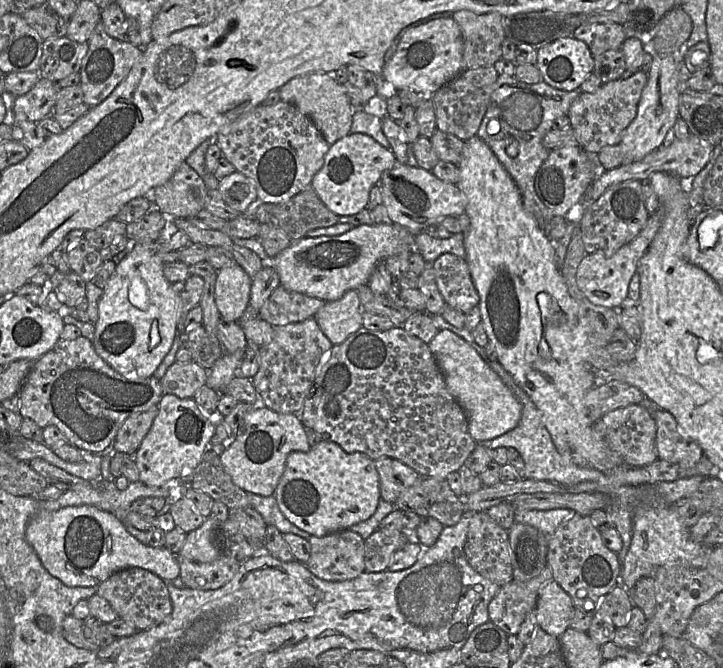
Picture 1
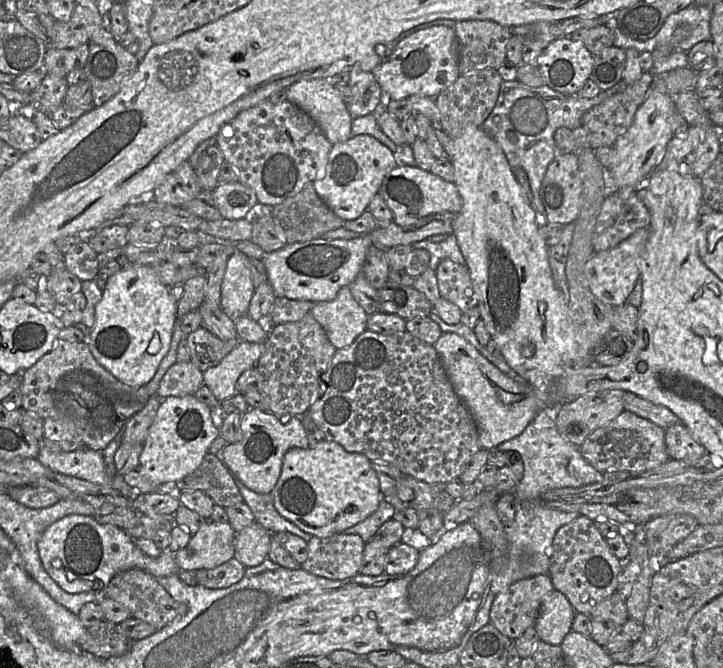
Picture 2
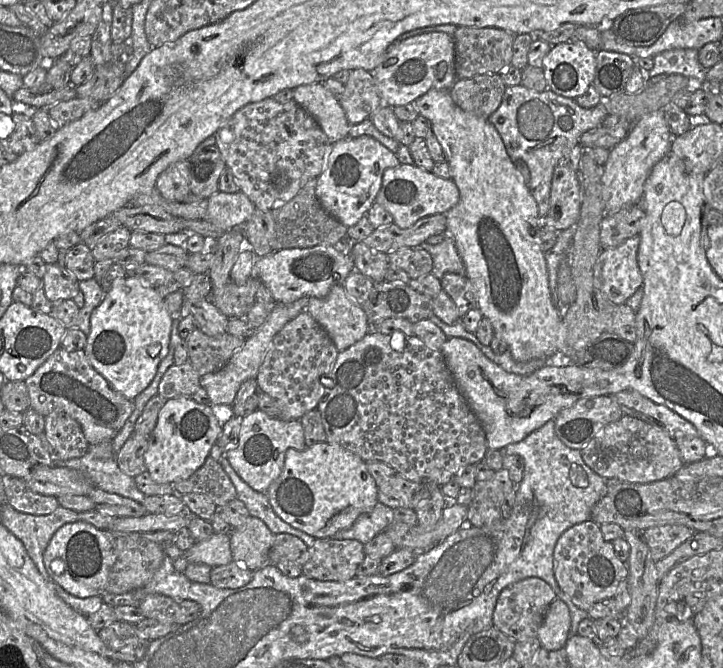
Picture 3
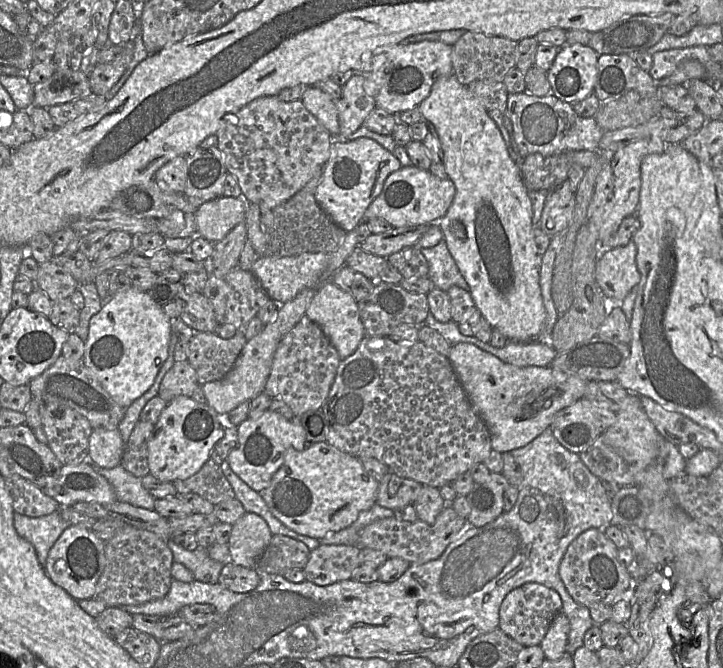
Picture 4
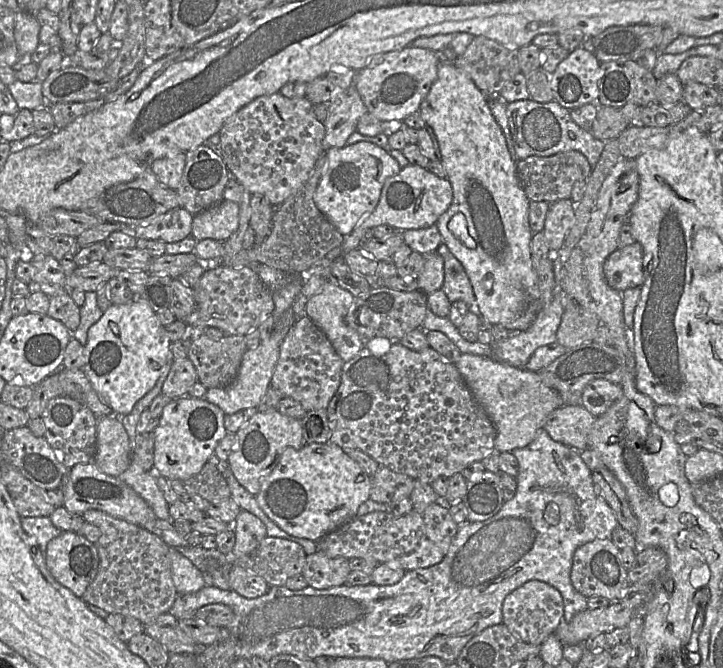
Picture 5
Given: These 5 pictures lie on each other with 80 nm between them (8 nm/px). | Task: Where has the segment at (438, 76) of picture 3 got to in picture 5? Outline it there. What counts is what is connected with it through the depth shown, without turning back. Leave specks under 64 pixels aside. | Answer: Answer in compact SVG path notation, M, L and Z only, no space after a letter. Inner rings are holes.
M410 45L375 57L365 68L356 71L354 85L368 113L382 122L402 122L409 115L419 111L422 101L438 77L441 55L429 49Z

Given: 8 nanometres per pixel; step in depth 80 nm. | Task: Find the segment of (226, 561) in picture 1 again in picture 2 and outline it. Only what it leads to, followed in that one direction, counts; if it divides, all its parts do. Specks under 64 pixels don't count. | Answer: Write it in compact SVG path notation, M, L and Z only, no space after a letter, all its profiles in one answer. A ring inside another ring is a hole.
M235 557L212 569L195 570L197 585L209 589L228 588L238 583L245 575L244 567Z

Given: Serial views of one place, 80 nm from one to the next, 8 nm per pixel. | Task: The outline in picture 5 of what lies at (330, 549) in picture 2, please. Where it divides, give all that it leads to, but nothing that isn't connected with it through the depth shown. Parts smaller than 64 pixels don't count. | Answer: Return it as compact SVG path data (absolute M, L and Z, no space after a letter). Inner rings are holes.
M321 551L307 555L302 572L308 586L318 590L344 585L350 573L350 560L330 558Z

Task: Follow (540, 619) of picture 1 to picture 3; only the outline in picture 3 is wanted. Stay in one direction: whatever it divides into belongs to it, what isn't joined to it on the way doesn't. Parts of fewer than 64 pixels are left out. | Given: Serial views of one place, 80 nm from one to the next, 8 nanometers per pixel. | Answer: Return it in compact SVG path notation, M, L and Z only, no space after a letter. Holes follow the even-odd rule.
M556 598L549 606L537 637L542 648L549 651L565 647L569 639L571 614L567 604Z

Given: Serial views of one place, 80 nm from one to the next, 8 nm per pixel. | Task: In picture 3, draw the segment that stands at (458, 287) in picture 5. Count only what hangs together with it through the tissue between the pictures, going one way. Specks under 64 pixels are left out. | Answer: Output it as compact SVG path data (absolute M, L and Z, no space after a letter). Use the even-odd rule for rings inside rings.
M447 236L437 245L424 242L419 247L431 255L433 260L431 273L439 280L447 273L455 273L462 276L466 275L465 265L452 237Z

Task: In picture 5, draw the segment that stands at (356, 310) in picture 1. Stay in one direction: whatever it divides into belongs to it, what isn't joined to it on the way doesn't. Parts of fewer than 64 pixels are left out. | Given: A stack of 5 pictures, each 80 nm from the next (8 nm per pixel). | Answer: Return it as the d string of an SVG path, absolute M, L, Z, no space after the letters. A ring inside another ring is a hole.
M326 282L306 305L306 315L325 333L345 362L364 347L357 330L346 322L354 301L355 297L348 290Z

